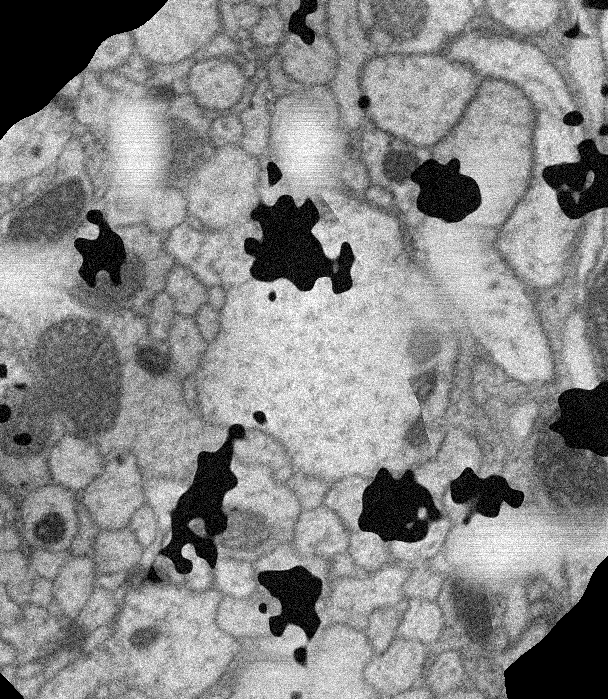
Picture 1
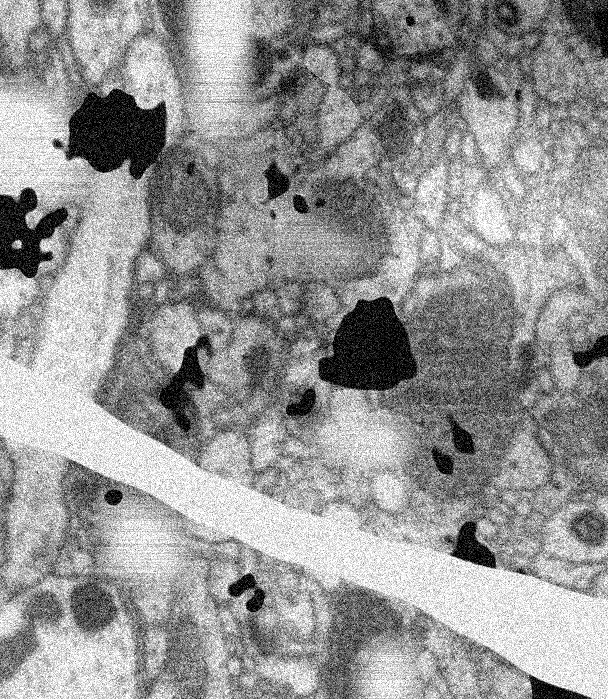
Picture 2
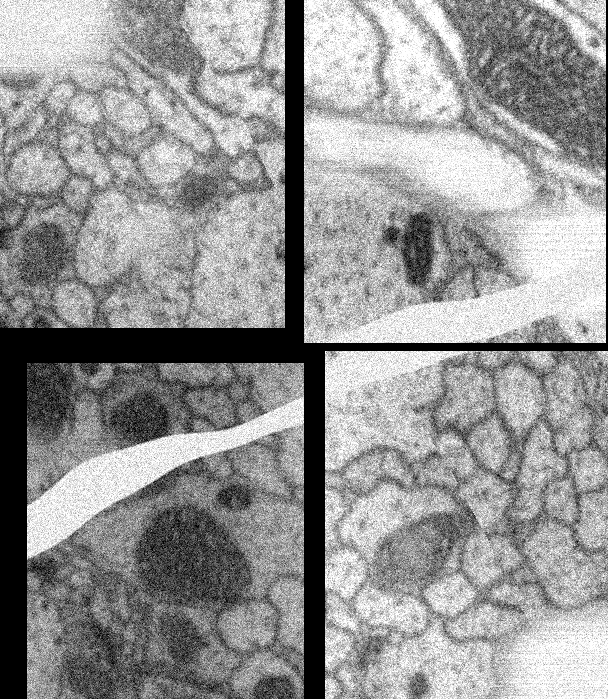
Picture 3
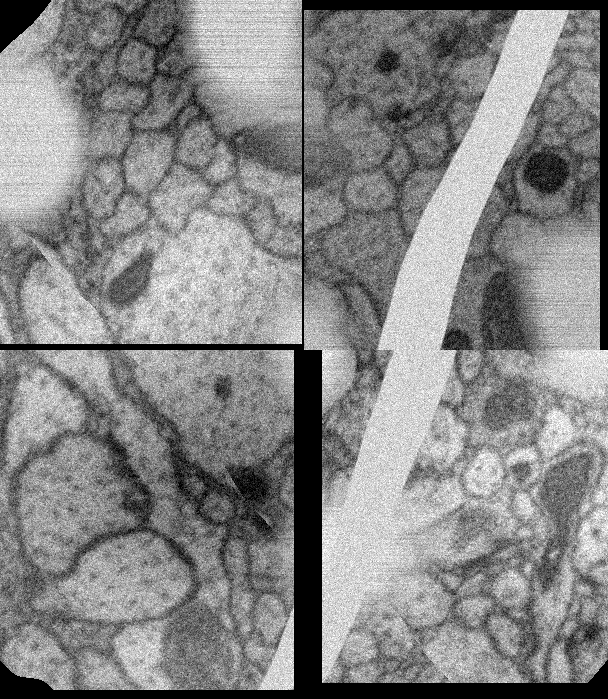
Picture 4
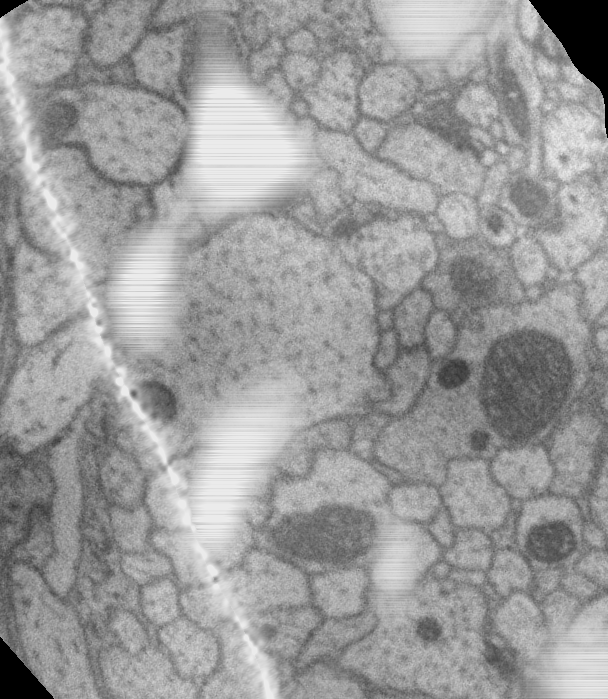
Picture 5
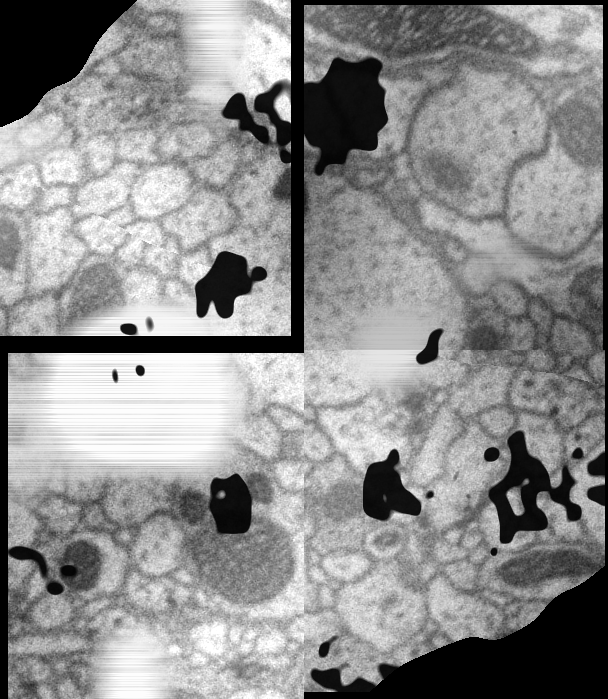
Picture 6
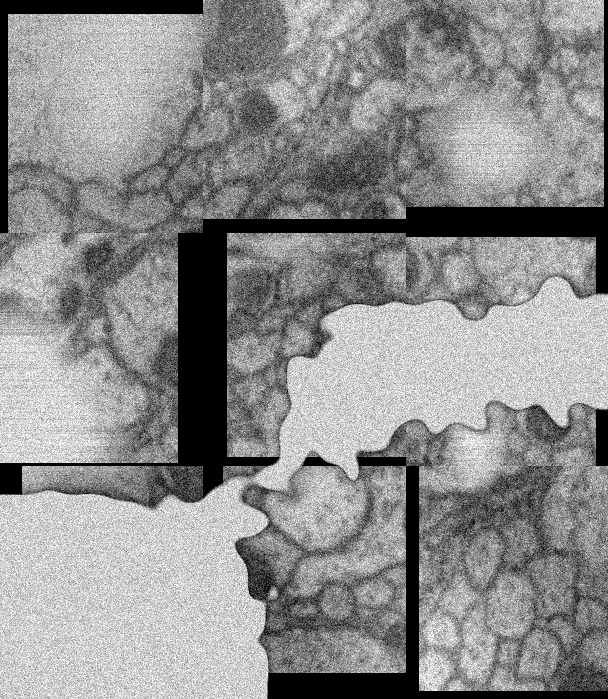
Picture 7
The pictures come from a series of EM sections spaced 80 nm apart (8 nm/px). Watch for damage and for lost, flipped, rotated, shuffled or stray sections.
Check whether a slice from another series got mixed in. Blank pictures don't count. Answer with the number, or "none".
2

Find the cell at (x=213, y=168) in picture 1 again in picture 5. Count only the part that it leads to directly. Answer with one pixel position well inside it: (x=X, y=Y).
(x=369, y=179)

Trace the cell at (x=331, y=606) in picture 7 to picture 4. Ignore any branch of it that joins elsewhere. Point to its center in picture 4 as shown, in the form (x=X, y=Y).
(x=218, y=507)

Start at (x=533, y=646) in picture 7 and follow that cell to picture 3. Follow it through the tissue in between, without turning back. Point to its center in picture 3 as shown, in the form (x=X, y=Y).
(x=491, y=444)

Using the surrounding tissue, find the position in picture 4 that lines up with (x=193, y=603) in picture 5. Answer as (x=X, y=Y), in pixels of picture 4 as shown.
(x=161, y=58)

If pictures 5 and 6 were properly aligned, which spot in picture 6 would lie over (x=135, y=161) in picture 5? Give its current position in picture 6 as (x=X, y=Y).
(x=532, y=212)

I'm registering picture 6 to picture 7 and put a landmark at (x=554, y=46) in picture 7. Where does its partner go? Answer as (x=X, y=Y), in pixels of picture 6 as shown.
(x=463, y=521)

